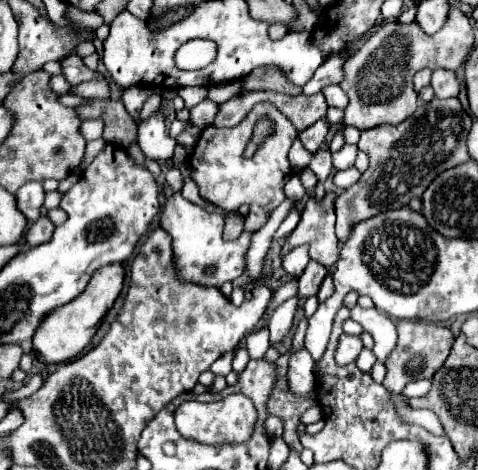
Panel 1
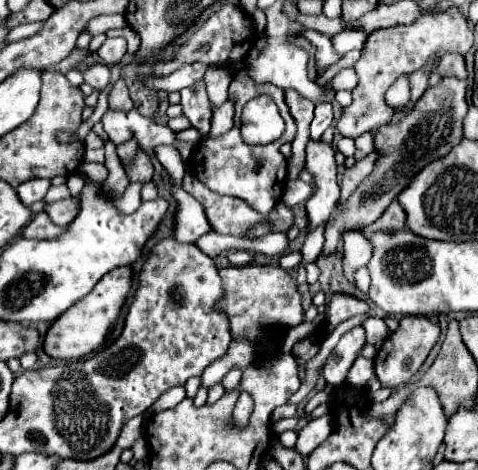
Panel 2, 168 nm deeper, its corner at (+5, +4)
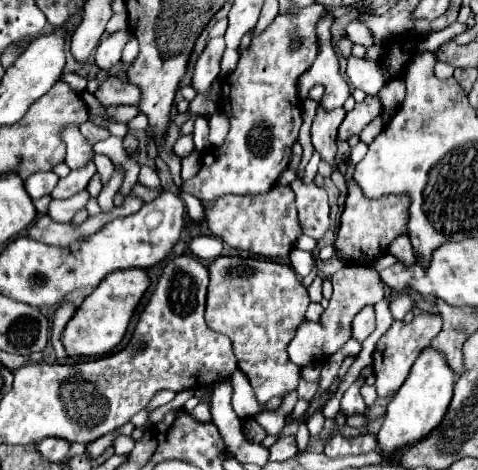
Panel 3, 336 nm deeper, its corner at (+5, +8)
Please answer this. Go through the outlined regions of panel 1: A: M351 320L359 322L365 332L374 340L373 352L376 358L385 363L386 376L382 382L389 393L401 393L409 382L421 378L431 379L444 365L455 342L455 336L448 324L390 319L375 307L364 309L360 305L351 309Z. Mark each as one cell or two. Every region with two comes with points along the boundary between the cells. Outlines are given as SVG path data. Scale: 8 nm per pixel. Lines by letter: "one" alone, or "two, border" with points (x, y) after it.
A: two, border (395, 321), (396, 342), (387, 355), (385, 362)

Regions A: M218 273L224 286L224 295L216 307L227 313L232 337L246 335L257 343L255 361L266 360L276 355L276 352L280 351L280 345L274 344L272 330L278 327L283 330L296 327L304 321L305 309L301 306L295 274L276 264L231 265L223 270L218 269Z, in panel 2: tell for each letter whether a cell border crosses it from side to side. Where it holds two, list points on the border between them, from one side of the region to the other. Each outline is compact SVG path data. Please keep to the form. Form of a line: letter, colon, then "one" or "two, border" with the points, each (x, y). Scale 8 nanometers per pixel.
A: one

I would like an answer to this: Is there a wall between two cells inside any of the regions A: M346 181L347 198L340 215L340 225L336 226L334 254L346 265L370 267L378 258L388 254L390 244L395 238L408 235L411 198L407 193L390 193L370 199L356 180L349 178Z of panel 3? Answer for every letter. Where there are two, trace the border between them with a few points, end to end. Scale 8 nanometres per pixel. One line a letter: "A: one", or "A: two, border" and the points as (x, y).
A: one

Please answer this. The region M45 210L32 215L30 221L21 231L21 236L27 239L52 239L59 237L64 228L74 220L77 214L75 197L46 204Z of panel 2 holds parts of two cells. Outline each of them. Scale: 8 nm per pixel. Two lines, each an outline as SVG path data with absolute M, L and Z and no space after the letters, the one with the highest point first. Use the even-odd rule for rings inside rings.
M67 197L65 200L46 205L44 212L54 224L61 226L61 228L68 226L74 220L78 211L75 197Z
M43 211L32 215L30 221L22 229L21 236L27 239L52 239L59 237L63 231L64 228L54 224Z

